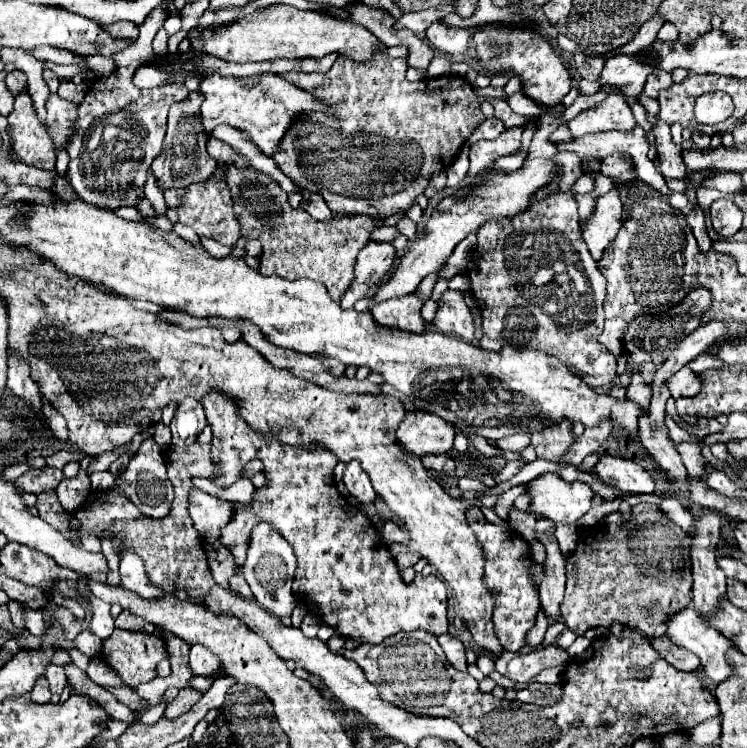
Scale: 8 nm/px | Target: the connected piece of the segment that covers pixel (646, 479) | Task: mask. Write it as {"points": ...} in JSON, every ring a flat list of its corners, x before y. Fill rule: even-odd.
{"points":[[603,456,593,472,621,494,651,494,655,488,651,474,631,458]]}

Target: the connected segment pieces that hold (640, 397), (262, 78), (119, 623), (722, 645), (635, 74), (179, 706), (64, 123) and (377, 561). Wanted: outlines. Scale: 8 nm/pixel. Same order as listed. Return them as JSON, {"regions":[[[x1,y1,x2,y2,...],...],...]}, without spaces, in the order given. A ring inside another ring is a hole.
{"regions":[[[639,374,631,376,631,382,629,382,629,386,625,390,627,390,627,398,629,400,635,400,641,408,649,408,651,388,645,384,645,380]],[[219,72,205,76,199,86,199,92,205,96,205,102,201,104,205,134,209,134,219,124,229,124,237,130,247,132,249,138,259,146,259,150,271,156,275,148,279,148,283,136,287,134,287,128,291,128,299,116,309,112,329,112,323,100,315,100,313,96,309,96,309,92,289,84,275,72,259,74,259,82,253,86,243,86,241,82,243,78,223,76]],[[123,610,117,620,115,620,115,626,117,628,123,628,123,630,137,630,137,632,145,632,145,634,153,634,155,628,153,626,147,626,145,620,141,620,139,616,133,616,131,612]],[[687,606,679,612,673,612,665,618,665,622,665,636,675,640,675,644,695,652,713,684,719,684,731,674,731,668,725,660,725,650,731,646,731,642,721,632,715,632,715,628,709,628,707,620,693,608]],[[619,54,605,62,599,82,619,86,627,96,639,96,647,76,653,72,655,68,643,64,637,54]],[[189,688,180,690,177,698,165,708,165,718,177,718,177,716,185,714,195,702,199,701,201,694,203,693,197,690,189,690]],[[51,94,47,98,47,126,57,148,63,148,75,120,77,120,77,106,73,102,61,98,59,94]],[[219,392,203,396,201,404,213,430,211,456,219,464,219,486,227,488,239,480,243,466,253,458,263,462,267,476,267,484,255,490,253,504,237,504,233,520,219,536,219,542,235,554,239,566,245,560,251,528,267,520,295,550,297,570,293,592,303,594,305,600,313,600,319,606,319,614,323,614,321,620,341,636,353,638,359,644,381,644,401,630,425,630,435,636,447,634,447,590,443,580,435,574,415,574,415,580,407,584,401,578,391,552,383,546,381,534,371,526,367,514,359,512,355,504,347,504,337,492,333,480,337,460,331,452,319,446,309,450,265,440,261,432,239,420,239,408,227,396,219,396]]]}

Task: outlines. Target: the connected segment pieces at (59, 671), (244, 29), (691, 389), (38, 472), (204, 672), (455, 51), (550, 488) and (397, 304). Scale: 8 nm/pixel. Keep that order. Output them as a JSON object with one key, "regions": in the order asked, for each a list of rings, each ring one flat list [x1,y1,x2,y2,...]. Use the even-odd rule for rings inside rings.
{"regions":[[[51,664,51,668,47,668,45,676,47,676,47,680,49,680,49,688,51,688,51,692,53,692,53,694,61,694,63,686,67,684,67,676,65,676,63,666]],[[269,4,265,8,259,8,253,14,243,16,237,12,241,6,225,6,219,10,213,10,215,18,219,22,229,20,231,24,219,24,219,26,207,26,203,30,191,28,187,32,189,46,197,54,211,54,223,60,233,62,255,62,255,60,275,60,275,58,321,58,331,52,345,54,353,60,371,60,375,50,385,50,385,46,371,34,367,28,355,24,355,22,343,22,335,20,327,14,319,12,303,12,287,4],[219,12,227,12,233,16,219,16]],[[687,366,681,368,679,372,675,372,667,382,665,382,667,390,671,392,673,398,681,398,681,396,695,396,701,388,701,382,697,378,695,372,691,372]],[[29,468,23,476,19,476,15,480,15,486,23,492,33,492,33,494,41,494,47,490,55,490,57,484,63,480,63,470,59,468]],[[193,644,191,646,189,666,195,672,195,676,211,676,221,668,219,660,207,648,203,648,201,644]],[[439,22,431,24,425,32,427,42,449,56,461,56,469,50,469,40,471,40,471,30,467,28,451,28,451,26,443,26]],[[555,472,541,474,527,484,531,512,559,524,575,524,589,508,593,490,583,482,567,482]],[[413,292,411,296,401,296,395,300,387,300,383,304,375,304,371,310,373,318,381,326,393,326,409,332,423,332,425,320,421,316,423,308,423,298]]]}

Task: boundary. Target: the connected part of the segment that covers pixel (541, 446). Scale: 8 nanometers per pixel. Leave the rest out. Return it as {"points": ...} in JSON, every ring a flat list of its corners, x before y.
{"points":[[561,422,539,434,531,434,531,446,537,452,537,458,559,464,561,458,567,454,567,450,575,444,571,428,573,428,571,422]]}

